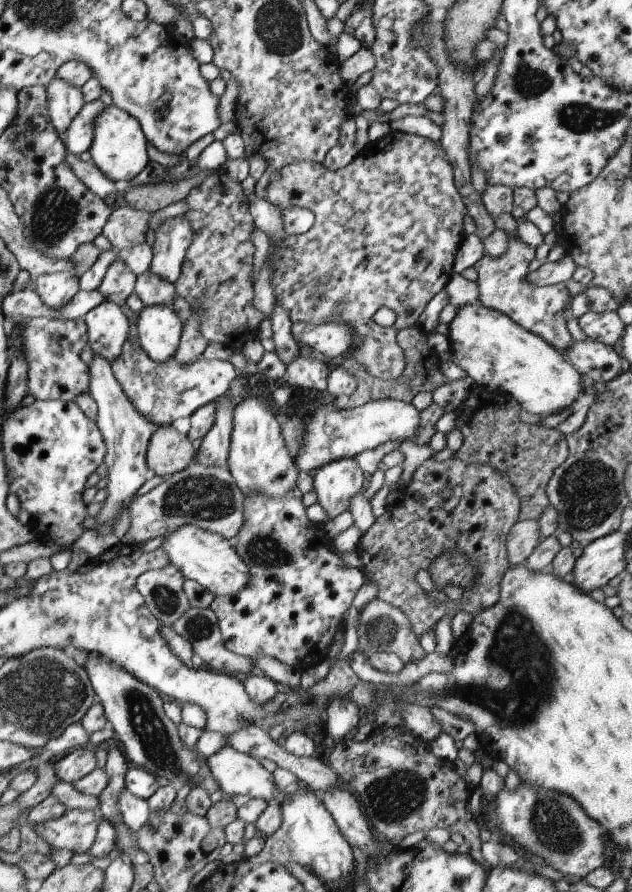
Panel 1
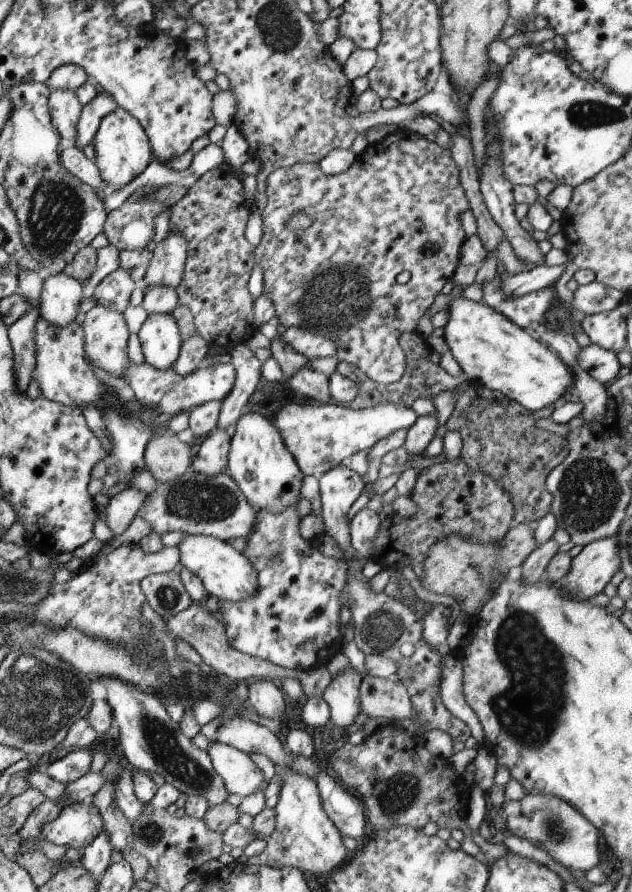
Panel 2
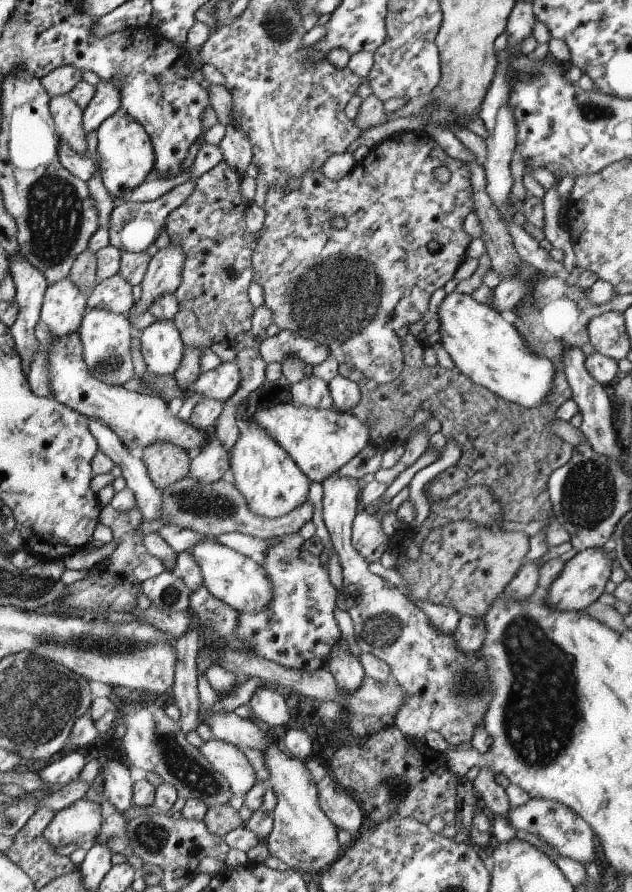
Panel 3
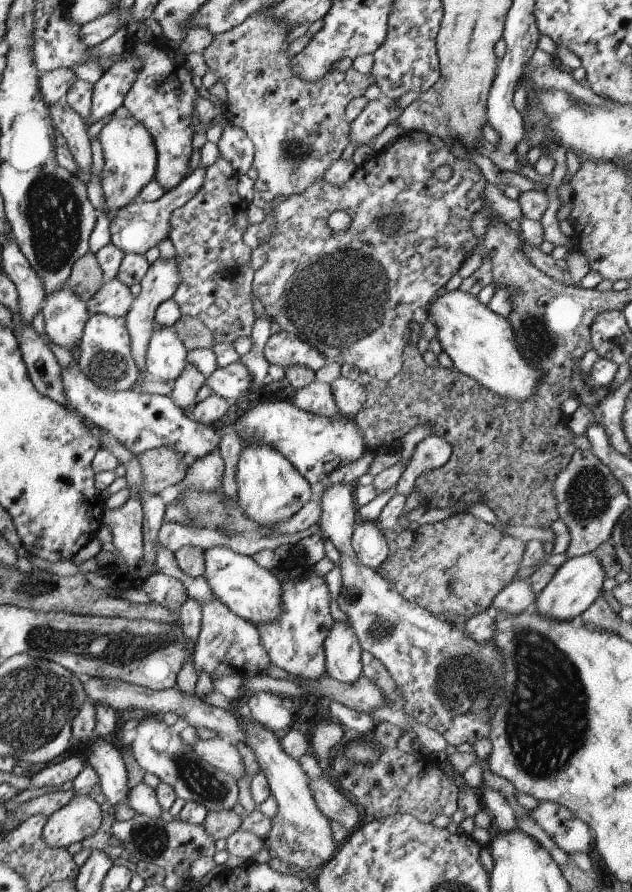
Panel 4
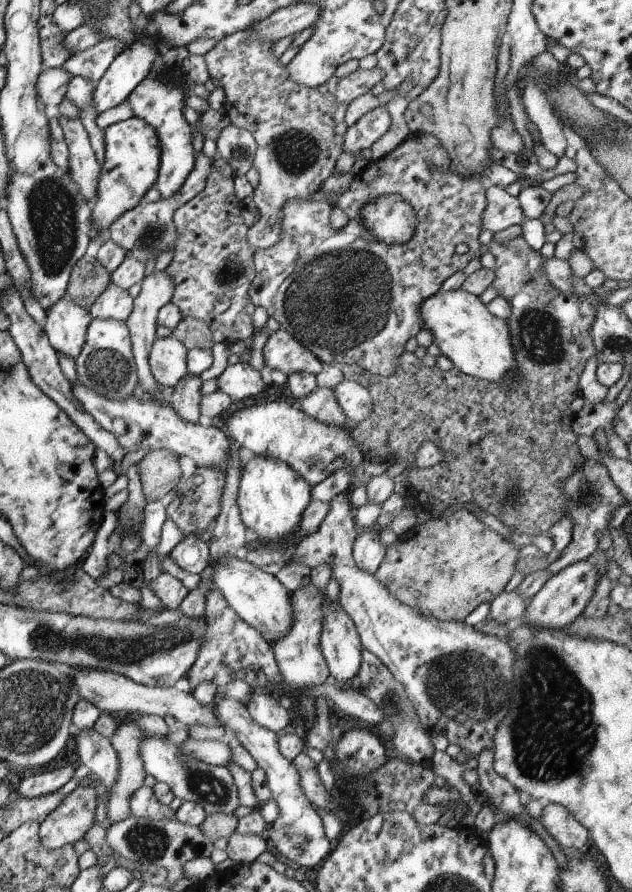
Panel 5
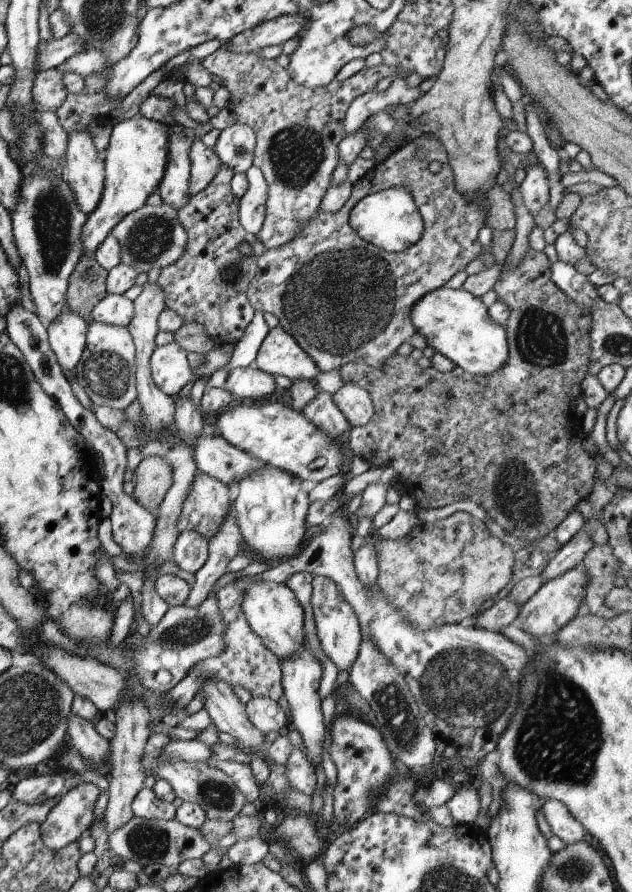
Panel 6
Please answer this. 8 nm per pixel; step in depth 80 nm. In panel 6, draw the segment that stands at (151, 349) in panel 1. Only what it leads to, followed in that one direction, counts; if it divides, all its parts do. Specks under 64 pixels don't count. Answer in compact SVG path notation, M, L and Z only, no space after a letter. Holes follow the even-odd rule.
M174 341L155 346L149 367L153 383L166 396L179 393L189 381L195 380L187 364L186 353Z

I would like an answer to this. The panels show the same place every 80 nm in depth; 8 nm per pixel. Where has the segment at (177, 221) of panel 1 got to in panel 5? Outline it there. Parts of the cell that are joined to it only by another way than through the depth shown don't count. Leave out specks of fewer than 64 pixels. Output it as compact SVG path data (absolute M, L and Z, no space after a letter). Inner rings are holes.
M165 270L158 272L151 272L151 274L145 276L141 280L141 291L134 300L132 300L131 314L127 316L127 320L124 321L127 326L129 334L129 342L131 344L131 354L133 358L133 365L136 371L136 383L143 388L144 392L151 394L151 398L162 398L157 388L156 381L150 374L150 369L147 362L147 356L149 350L151 350L151 344L155 341L155 330L157 328L156 317L159 308L169 303L173 292L173 282L171 278L165 274Z

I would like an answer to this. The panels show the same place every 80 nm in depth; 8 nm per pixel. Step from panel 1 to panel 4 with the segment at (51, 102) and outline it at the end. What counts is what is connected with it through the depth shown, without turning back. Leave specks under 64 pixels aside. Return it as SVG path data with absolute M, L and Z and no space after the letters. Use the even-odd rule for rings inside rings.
M65 100L52 103L48 108L55 132L65 140L70 156L73 156L75 160L76 178L85 185L89 182L91 169L90 141L86 134L87 124L69 104L66 104Z

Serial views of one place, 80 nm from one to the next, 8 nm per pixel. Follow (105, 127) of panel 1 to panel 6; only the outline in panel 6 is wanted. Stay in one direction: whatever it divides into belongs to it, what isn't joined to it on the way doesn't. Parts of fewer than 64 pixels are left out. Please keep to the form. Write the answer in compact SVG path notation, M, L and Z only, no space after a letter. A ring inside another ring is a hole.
M137 113L129 120L110 127L108 146L103 158L103 190L95 210L87 215L81 228L81 252L91 254L109 235L119 220L144 206L147 197L159 185L167 160L167 126L155 120L147 120Z

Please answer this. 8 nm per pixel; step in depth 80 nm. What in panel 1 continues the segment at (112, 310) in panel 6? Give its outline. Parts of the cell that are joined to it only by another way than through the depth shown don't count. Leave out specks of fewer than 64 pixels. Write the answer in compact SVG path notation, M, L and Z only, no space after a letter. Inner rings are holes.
M116 257L107 266L101 284L96 290L103 294L105 301L113 302L121 307L126 302L126 298L133 293L135 278L135 274Z

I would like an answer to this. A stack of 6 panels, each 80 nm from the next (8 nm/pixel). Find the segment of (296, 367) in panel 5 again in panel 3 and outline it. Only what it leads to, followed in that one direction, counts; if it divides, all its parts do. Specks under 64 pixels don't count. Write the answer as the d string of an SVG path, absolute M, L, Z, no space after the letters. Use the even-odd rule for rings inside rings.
M288 329L264 339L259 343L258 352L261 360L266 364L281 363L284 357L294 355L311 367L321 364L329 356L329 350L319 342Z

